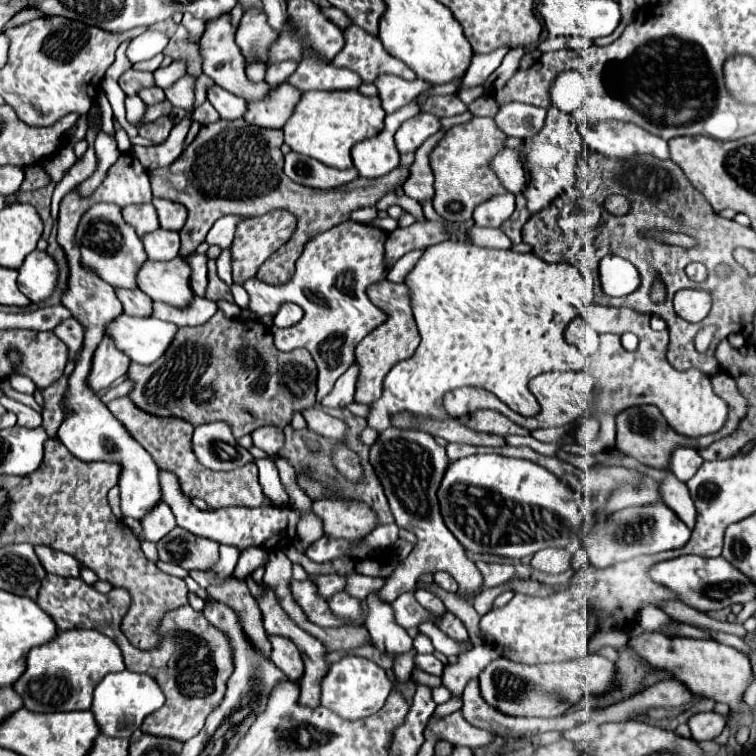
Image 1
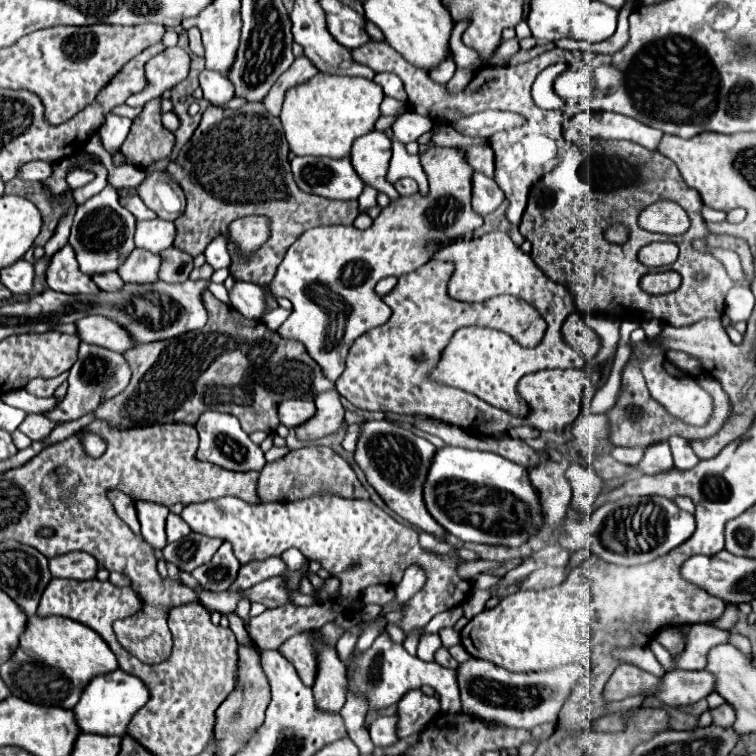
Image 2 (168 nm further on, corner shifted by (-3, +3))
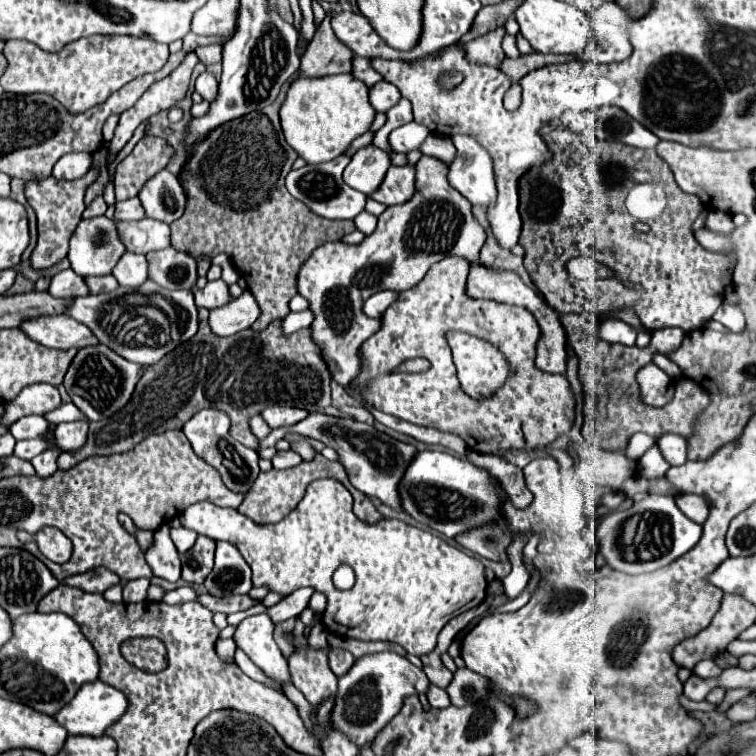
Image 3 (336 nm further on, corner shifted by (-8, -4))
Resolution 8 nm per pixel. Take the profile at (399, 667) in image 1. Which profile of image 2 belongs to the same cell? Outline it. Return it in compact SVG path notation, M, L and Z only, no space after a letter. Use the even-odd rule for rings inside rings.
M412 690L398 702L398 728L396 736L418 734L440 712L440 702L432 696L424 696L420 690Z

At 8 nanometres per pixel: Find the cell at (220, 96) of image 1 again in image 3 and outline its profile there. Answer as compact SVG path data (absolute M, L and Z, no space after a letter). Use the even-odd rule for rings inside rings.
M205 71L205 73L201 73L201 75L197 77L195 91L197 91L205 101L213 103L213 101L217 99L217 95L219 95L219 83L217 83L217 79L215 79L211 73Z

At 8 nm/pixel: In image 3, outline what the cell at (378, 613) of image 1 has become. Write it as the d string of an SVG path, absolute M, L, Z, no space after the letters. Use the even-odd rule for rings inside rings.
M393 651L363 655L343 677L339 677L333 721L357 743L357 747L361 747L363 743L377 737L377 733L399 713L407 697L427 693L429 685L431 683L425 671L415 667L403 655L397 655Z

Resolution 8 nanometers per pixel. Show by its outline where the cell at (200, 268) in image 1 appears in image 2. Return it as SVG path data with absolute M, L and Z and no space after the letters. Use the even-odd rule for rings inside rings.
M172 246L172 248L166 248L164 252L160 252L160 258L162 258L160 280L164 280L164 282L184 282L184 280L188 280L190 272L194 268L190 254Z

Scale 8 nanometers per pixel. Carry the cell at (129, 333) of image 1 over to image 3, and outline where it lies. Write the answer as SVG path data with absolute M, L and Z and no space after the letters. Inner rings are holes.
M43 315L31 321L25 321L21 329L37 343L45 347L57 347L57 349L83 349L89 345L99 345L99 339L93 335L93 331L75 321L67 315Z

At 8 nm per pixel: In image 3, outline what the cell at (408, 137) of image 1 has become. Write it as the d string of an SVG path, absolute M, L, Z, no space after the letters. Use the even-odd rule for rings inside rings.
M411 121L411 123L405 123L399 129L395 129L389 135L389 143L391 143L393 151L409 153L413 149L419 149L421 143L427 139L427 135L429 135L429 129L425 125Z

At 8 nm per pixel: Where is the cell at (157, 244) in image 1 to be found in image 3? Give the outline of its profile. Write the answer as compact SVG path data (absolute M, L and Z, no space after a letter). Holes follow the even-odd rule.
M153 219L141 221L117 221L117 229L121 231L121 239L125 239L125 247L131 253L149 253L159 251L171 245L169 225Z

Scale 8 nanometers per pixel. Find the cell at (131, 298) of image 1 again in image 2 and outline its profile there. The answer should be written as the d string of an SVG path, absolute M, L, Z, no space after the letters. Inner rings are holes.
M104 272L104 274L96 274L92 276L94 284L100 288L100 290L108 290L108 292L116 292L122 288L122 278L116 274L116 272Z

